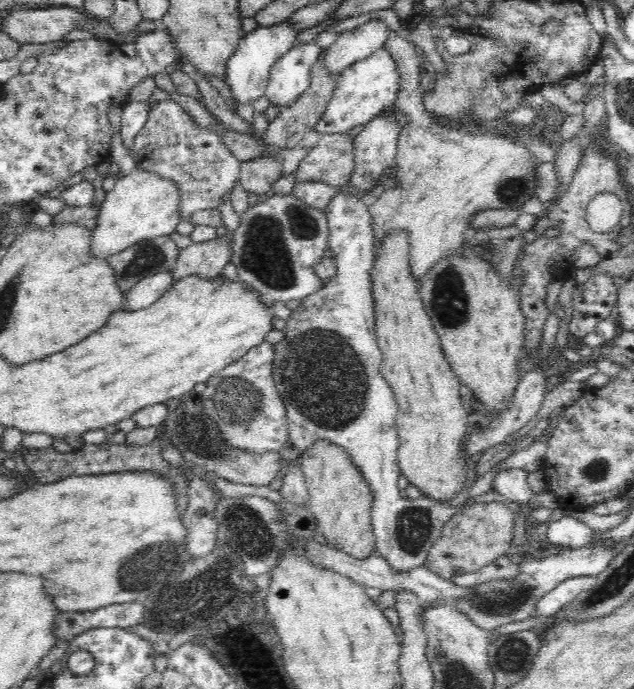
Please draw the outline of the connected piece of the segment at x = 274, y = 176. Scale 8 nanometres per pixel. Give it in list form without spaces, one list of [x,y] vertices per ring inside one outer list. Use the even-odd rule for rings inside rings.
[[[270,154],[241,162],[239,181],[247,194],[259,194],[261,198],[270,193],[272,184],[281,177],[282,155]]]

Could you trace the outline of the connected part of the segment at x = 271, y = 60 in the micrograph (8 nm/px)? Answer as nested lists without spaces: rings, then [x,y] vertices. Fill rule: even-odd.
[[[286,22],[272,27],[258,27],[256,30],[247,32],[225,68],[225,83],[228,84],[232,100],[236,104],[252,104],[266,94],[272,67],[297,45],[298,33],[300,31],[296,31]]]

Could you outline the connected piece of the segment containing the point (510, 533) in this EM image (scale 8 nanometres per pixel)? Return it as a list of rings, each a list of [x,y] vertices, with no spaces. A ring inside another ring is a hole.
[[[502,502],[478,503],[463,509],[462,514],[457,512],[446,522],[423,566],[446,580],[484,568],[500,555],[509,552],[514,538],[515,518],[516,513]]]

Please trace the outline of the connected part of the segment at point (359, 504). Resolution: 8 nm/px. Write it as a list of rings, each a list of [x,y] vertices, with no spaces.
[[[316,440],[301,454],[300,460],[309,493],[308,509],[316,519],[321,541],[358,560],[372,556],[376,543],[371,513],[374,497],[352,458],[339,446],[327,440]]]

